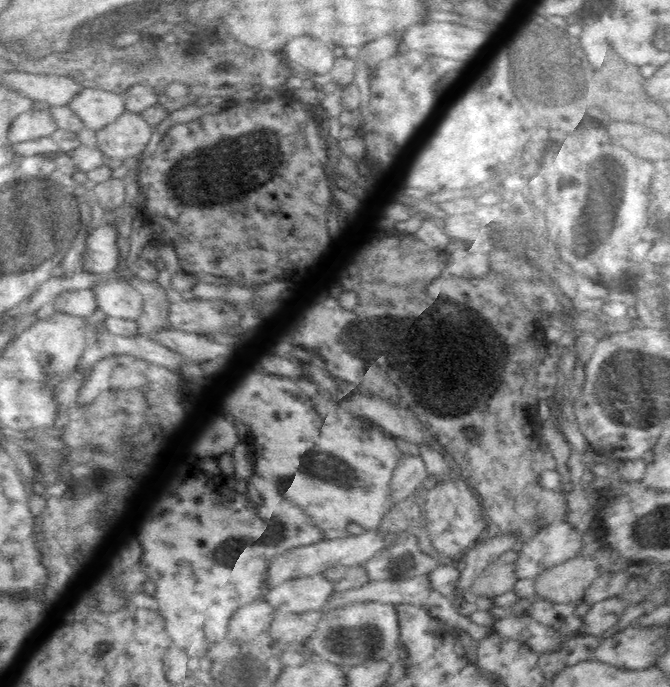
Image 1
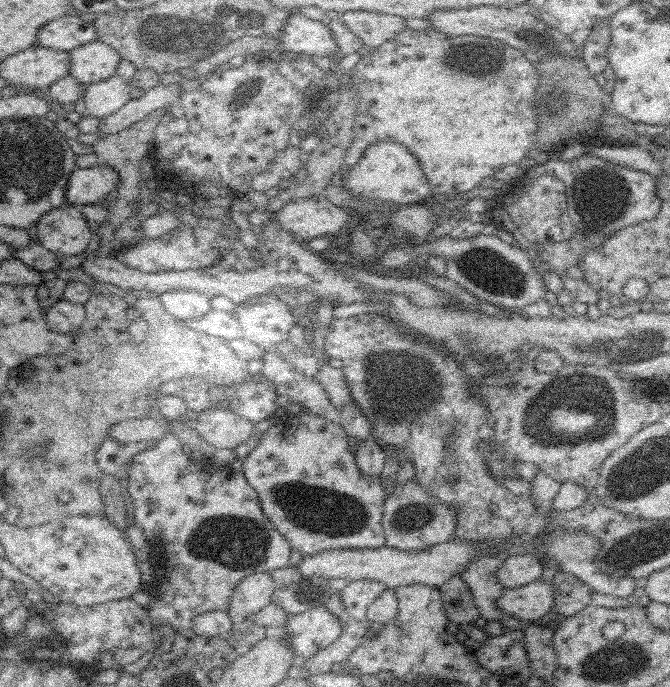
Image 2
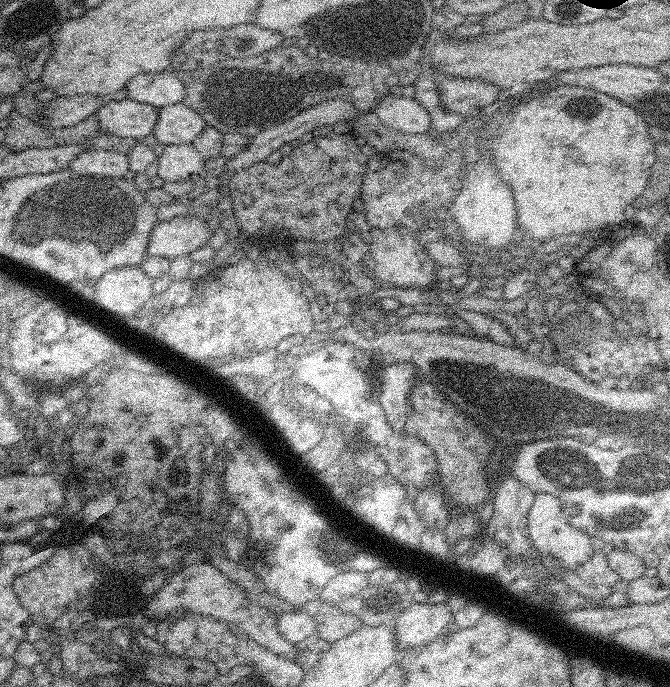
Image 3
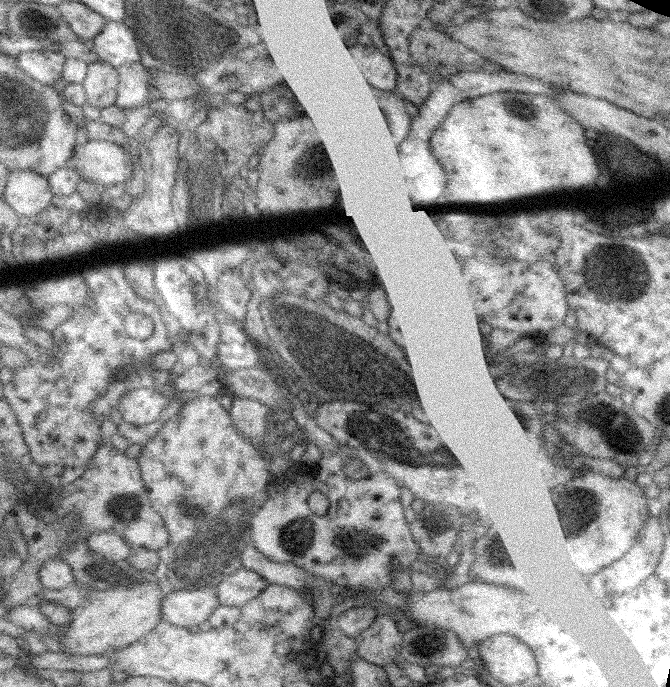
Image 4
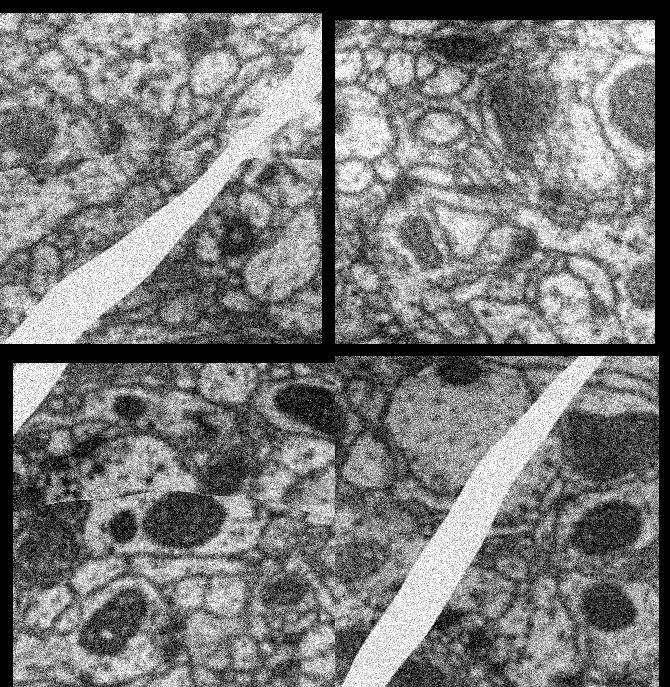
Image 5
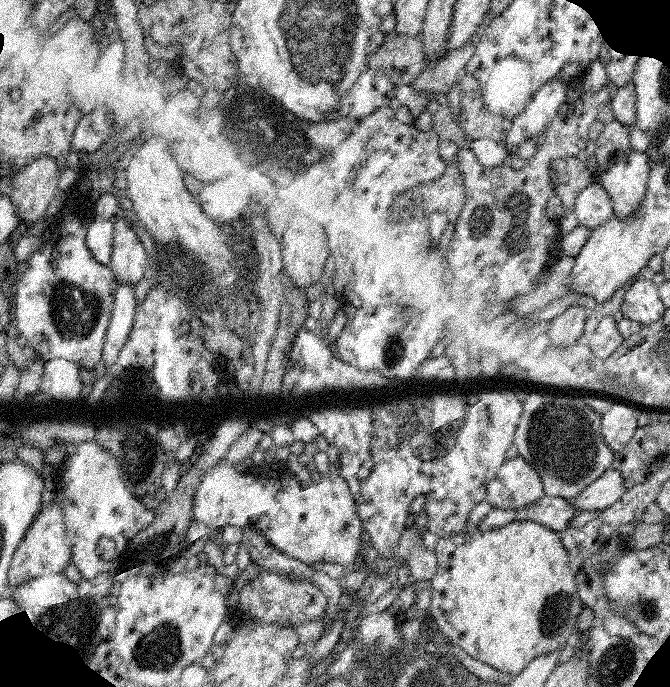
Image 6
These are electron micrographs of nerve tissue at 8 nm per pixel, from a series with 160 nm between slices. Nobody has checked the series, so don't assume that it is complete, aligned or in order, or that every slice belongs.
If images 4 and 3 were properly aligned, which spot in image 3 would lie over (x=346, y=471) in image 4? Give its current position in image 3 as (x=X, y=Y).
(x=534, y=516)

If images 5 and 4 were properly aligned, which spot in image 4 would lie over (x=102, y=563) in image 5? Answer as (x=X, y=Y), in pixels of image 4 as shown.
(x=272, y=571)

